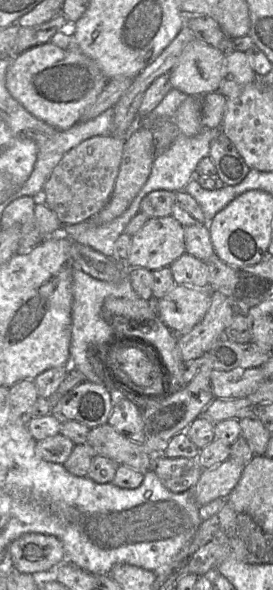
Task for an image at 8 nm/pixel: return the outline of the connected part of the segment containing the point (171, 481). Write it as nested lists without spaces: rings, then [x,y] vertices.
[[[163,454],[152,456],[150,469],[173,493],[184,492],[192,488],[197,483],[202,471],[196,459],[168,458]]]

